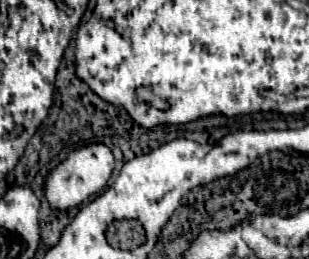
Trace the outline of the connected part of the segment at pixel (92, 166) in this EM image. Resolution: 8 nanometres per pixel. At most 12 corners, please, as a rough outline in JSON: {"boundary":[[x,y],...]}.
{"boundary":[[102,143],[72,151],[44,179],[50,209],[100,193],[112,173]]}

